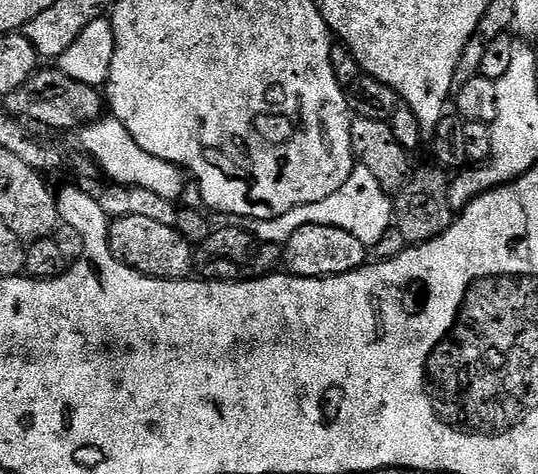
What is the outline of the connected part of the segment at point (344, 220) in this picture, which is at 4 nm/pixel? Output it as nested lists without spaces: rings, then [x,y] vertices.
[[[357,166],[349,180],[333,196],[325,196],[325,200],[317,200],[317,204],[294,206],[285,216],[277,216],[273,220],[257,221],[246,219],[244,229],[254,235],[258,243],[278,242],[285,244],[297,232],[306,226],[332,226],[347,230],[360,240],[363,246],[374,248],[385,232],[393,226],[394,201],[380,186],[373,174],[363,176],[367,169]]]

